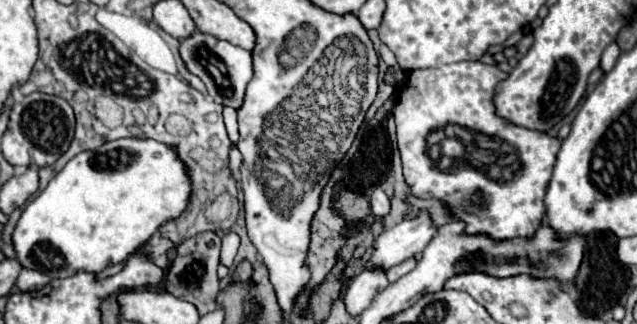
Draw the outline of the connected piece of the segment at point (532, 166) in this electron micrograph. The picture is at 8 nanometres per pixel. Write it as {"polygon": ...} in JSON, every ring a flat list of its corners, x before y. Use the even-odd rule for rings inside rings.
{"polygon":[[459,61,443,65,439,69,411,71,393,109,395,120,393,115,387,118,386,127,392,147,391,170,393,172,395,165,401,165,401,173,405,175,405,181,415,197,443,199,453,211,453,215,467,223,467,233,487,233,493,239,529,237,541,225,545,213,543,199,561,141,549,137,547,133,531,133,531,129,519,129,517,125,503,125,503,121,499,121,499,117,491,113,491,93,495,91,495,85,503,81,503,77,507,77,507,73,512,71,507,62,499,62,497,67,479,61],[447,125,459,125,467,129,467,133,449,135,447,139,441,139,437,145,429,147,427,137,433,131,445,129]]}

